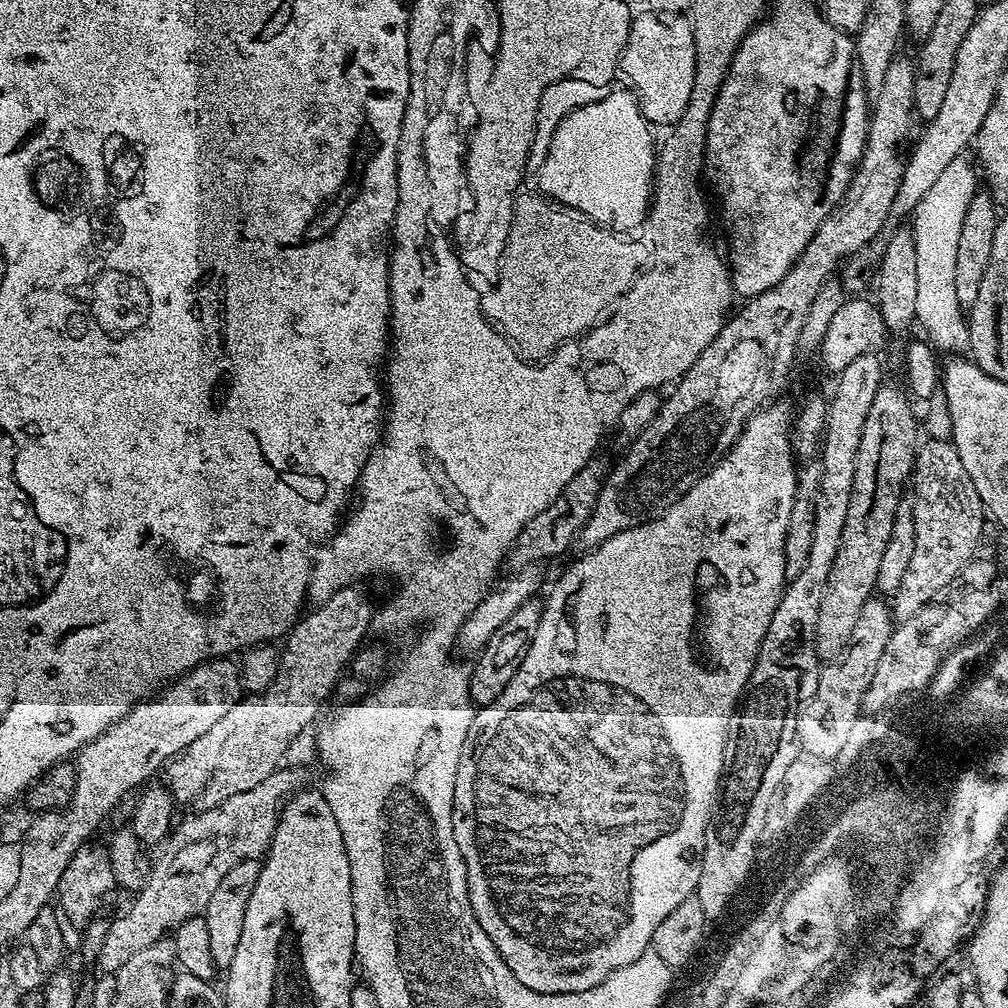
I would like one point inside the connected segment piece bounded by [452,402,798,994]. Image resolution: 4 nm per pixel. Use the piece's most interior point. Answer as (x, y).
(579, 805)

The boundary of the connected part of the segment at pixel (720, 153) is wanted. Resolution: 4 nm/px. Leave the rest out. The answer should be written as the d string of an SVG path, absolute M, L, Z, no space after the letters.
M780 8L769 20L761 19L740 41L738 50L728 67L726 78L720 87L720 93L712 104L712 113L708 119L708 137L704 143L703 175L712 183L716 196L720 199L720 208L724 211L724 224L728 227L728 256L732 291L737 297L751 298L770 290L794 266L796 259L806 250L810 238L822 226L822 222L837 204L848 195L848 187L856 174L856 166L864 152L864 141L868 138L870 119L870 101L864 91L862 70L856 61L854 40L847 31L836 28L824 19L819 11L803 12L800 8Z

